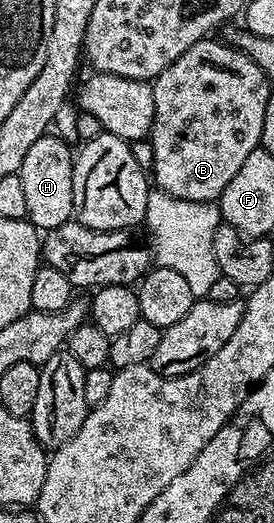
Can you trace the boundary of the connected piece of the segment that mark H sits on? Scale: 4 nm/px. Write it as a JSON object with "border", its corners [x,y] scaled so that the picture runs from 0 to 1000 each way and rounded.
{"border":[[[201,256],[135,264],[106,294],[91,294],[91,310],[77,310],[66,337],[91,361],[91,394],[99,419],[146,440],[204,436],[263,419],[266,394],[266,304],[263,277],[215,268]]]}

